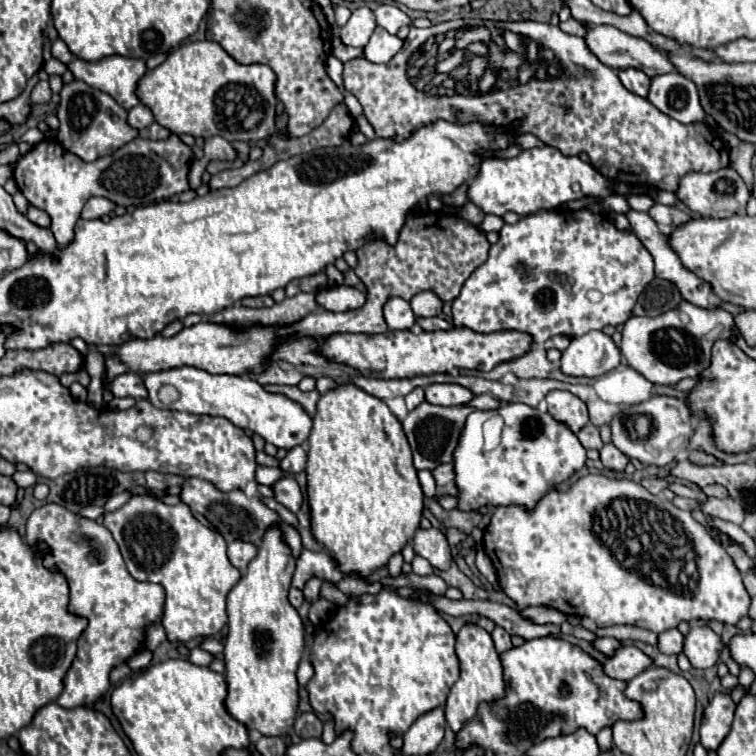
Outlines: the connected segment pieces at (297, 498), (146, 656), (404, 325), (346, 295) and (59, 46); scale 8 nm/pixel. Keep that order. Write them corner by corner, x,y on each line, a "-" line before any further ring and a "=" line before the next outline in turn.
285,477
285,479
277,481
277,483
273,485
273,491
275,491
275,499
277,499
281,505
285,505
289,511
297,513
297,511
301,509
303,493
301,493
301,489
299,489
299,485
297,485
295,479
=
141,650
137,652
134,656
130,657
127,661
128,666
133,671
140,671
148,667
153,658
152,652
148,650
=
393,297
385,303
383,317
385,317
391,331
411,329
415,325
415,315
411,311
411,305
409,305
409,301
405,301
401,297
=
347,285
341,287
325,287
317,293
317,303
323,305
327,311
333,313
343,313
343,311
351,311
351,309
361,309
365,305
367,297
=
55,39
55,41
53,41
53,57
67,65
67,63
71,61
73,55
71,55
71,51
67,49
67,45
65,45
61,39

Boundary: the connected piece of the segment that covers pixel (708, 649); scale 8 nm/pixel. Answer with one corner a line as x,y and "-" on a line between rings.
701,625
701,627
693,627
685,637
683,653
689,657
695,669
709,669
719,661
721,649
723,643
719,635
711,631
707,625

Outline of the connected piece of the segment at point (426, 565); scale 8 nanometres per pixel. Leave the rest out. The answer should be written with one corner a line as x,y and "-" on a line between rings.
417,555
413,559
413,573
417,573
417,575
431,575
433,573
433,565
427,559
423,559
423,557

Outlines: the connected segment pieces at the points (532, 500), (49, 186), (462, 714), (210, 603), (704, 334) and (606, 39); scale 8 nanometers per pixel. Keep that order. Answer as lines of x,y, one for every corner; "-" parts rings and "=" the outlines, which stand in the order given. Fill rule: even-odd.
505,403
499,409
505,423
501,443
493,451
483,451
483,423
491,419
491,415
491,411
473,411
459,439
453,463
455,481
461,491
459,509
477,511
483,505
497,507
513,503
533,507
547,491
585,465
587,455
577,435
571,433
567,425
557,423
549,413
541,413
523,403
=
171,135
165,141
133,139
125,147
93,163
85,163
77,155
65,151
59,141
41,141
25,157
19,157
13,179
25,199
51,217
49,229
53,231
57,245
65,247
65,243
73,243
73,227
79,221
87,199
101,195
123,207
139,207
173,197
189,189
187,173
191,161
191,149
177,135
=
465,625
457,633
455,651
461,663
461,675
459,675
459,681
451,687
451,693
445,705
447,725
453,729
453,733
461,731
463,725
469,723
477,715
477,707
481,703
493,703
505,697
505,679
503,679
501,659
493,647
491,635
485,629
481,629
479,625
=
131,497
121,509
103,515
103,525
119,545
133,579
159,583
165,589
161,625
169,641
213,637
223,629
227,593
241,573
229,563
227,543
217,531
201,525
183,503
165,505
153,497
=
681,301
679,307
667,311
665,315
657,317
631,317
625,321
623,341
619,345
621,353
625,355
629,367
639,371
645,379
655,385
675,385
681,379
697,379
711,363
711,349
713,343
725,339
735,343
739,337
737,327
733,323
733,315
723,309
699,309
687,301
-
679,313
687,313
689,321
683,323
=
595,25
595,27
591,27
589,33
585,35
585,41
587,41
587,47
597,55
597,59
601,63
605,63
607,67
615,69
615,71
625,71
625,67
637,67
639,71
645,71
645,75
649,75
651,79
653,79
653,75
665,75
669,71
675,71
675,67
667,59
667,55
659,53
645,39
625,35
623,31
617,31
611,25

